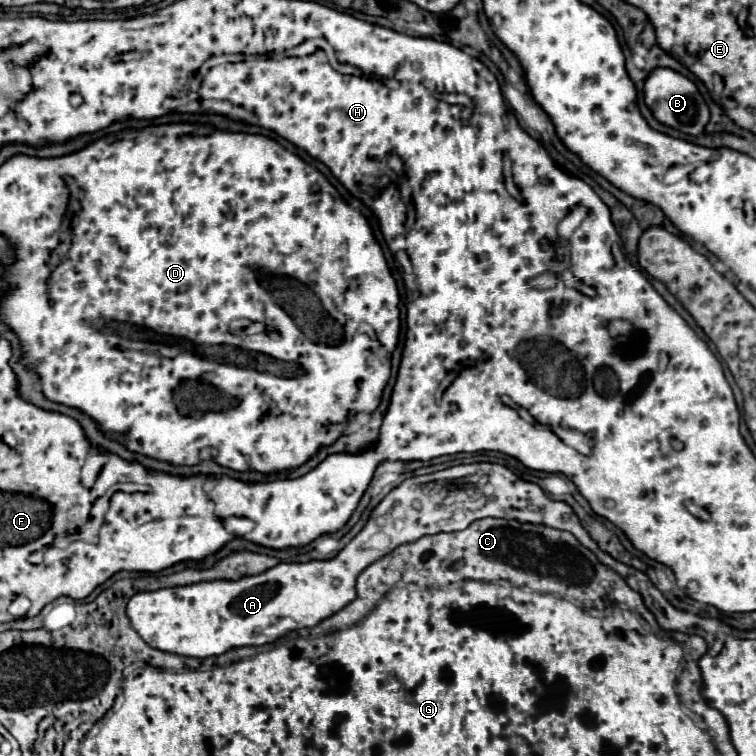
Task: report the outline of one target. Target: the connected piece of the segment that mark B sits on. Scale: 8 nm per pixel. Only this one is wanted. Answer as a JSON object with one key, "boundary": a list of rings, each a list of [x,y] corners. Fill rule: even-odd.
{"boundary":[[[657,68],[649,74],[649,78],[645,80],[645,104],[651,108],[653,116],[659,122],[663,122],[665,126],[671,126],[687,136],[699,136],[709,122],[709,108],[703,100],[703,96],[699,94],[697,86],[683,74],[669,70],[669,68]]]}

